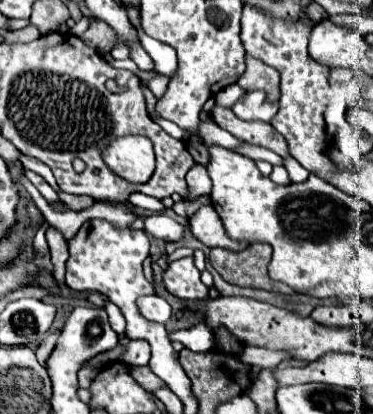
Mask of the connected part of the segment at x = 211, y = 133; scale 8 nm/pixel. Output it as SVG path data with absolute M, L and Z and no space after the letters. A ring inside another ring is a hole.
M201 120L201 128L197 130L197 134L203 136L205 146L221 144L221 148L235 148L235 146L243 144L241 140L237 140L235 136L231 136L231 134L225 132L223 128L217 128L217 124L211 122L211 120Z

